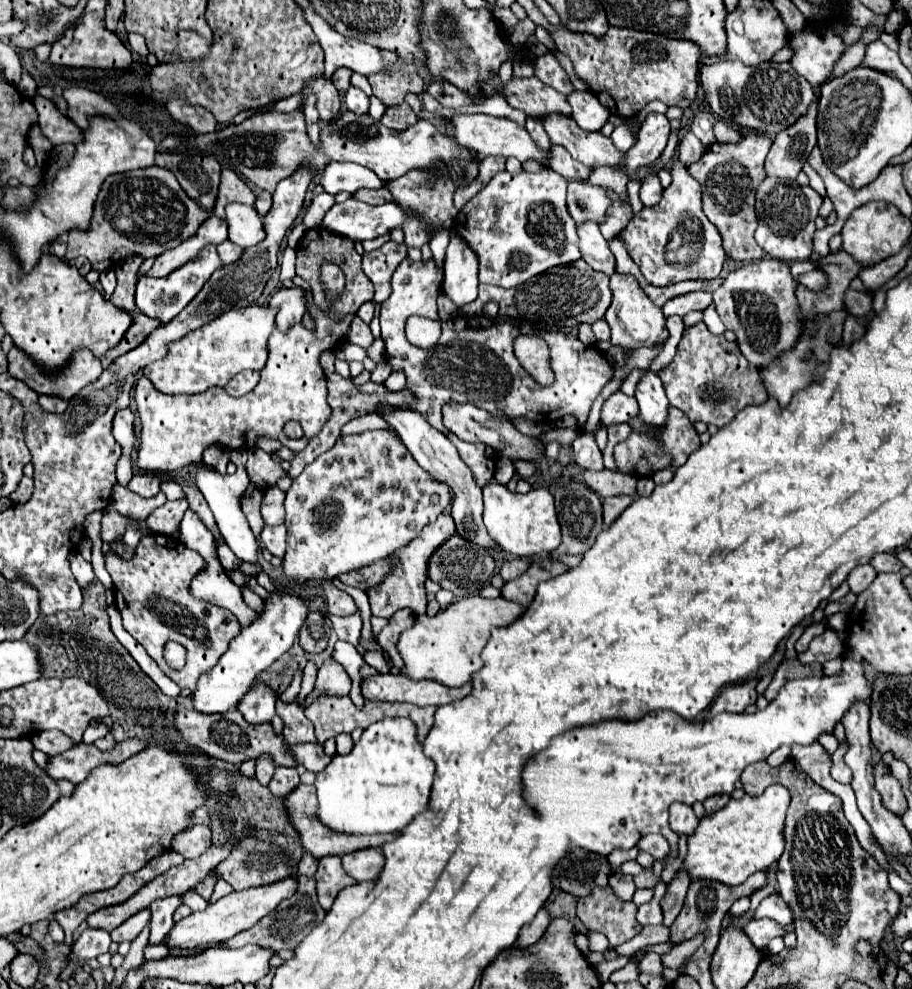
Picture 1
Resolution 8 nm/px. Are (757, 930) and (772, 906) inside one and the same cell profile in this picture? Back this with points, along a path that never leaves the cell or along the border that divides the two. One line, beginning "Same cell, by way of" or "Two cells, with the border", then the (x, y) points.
Two cells, with the border (756, 918), (773, 919), (776, 923), (779, 923), (783, 926), (787, 926), (789, 928)

